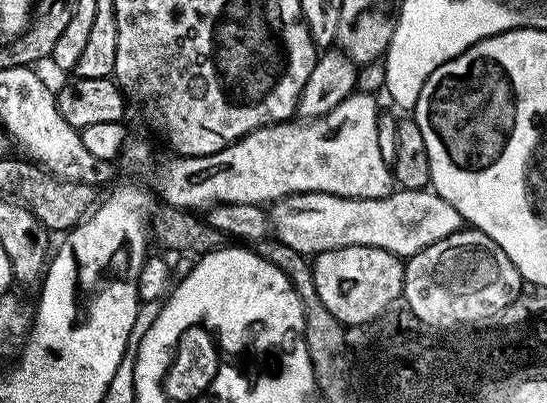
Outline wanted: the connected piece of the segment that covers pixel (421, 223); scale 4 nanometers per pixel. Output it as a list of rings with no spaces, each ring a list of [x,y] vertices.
[[[397,188],[389,197],[378,199],[354,199],[329,193],[295,193],[275,202],[270,209],[270,229],[275,238],[286,243],[286,247],[294,247],[294,251],[305,255],[334,251],[338,247],[382,247],[382,251],[390,251],[398,258],[407,259],[430,247],[430,243],[446,239],[446,235],[454,235],[461,227],[458,211],[454,211],[446,199],[428,189]]]

